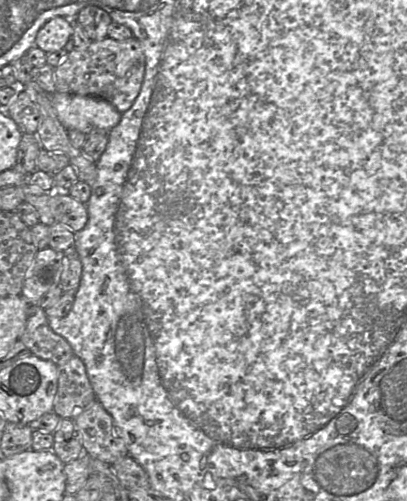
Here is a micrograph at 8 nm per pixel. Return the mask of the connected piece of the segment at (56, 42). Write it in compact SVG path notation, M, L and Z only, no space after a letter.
M60 16L47 21L36 35L36 46L45 53L63 49L73 35L73 21Z

